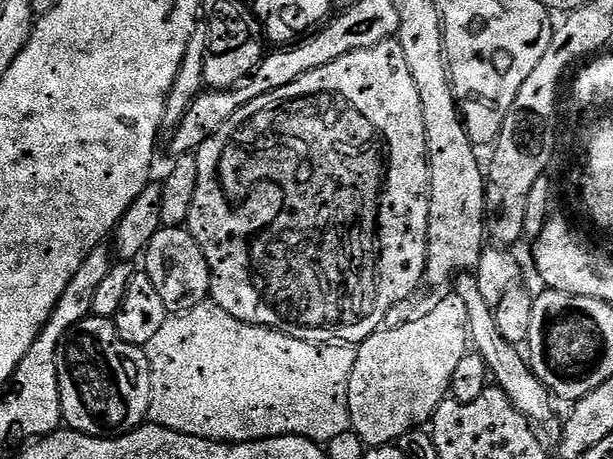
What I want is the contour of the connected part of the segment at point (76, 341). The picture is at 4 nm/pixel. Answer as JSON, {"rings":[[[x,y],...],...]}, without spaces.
{"rings":[[[89,317],[69,331],[58,353],[58,385],[63,422],[83,435],[99,439],[124,435],[148,419],[152,388],[148,352],[122,341],[112,319]]]}

